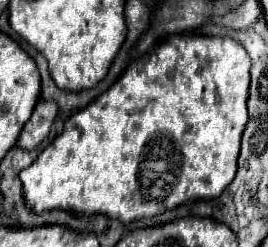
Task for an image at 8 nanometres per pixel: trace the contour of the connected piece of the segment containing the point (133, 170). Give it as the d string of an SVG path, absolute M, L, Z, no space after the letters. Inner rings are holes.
M174 34L164 44L156 46L154 50L146 52L144 56L132 60L128 68L122 72L122 76L94 102L90 102L86 108L78 110L68 118L64 124L64 132L40 152L40 156L20 172L20 180L24 186L24 198L28 206L34 212L46 212L46 210L72 210L78 214L106 214L110 218L118 218L120 222L128 224L138 218L156 216L164 212L166 208L176 208L184 204L184 200L210 200L224 192L224 188L232 182L236 174L236 158L240 152L240 136L248 122L246 112L246 98L248 98L248 84L250 84L250 58L246 50L232 38L220 38L220 36L202 36L202 34Z

